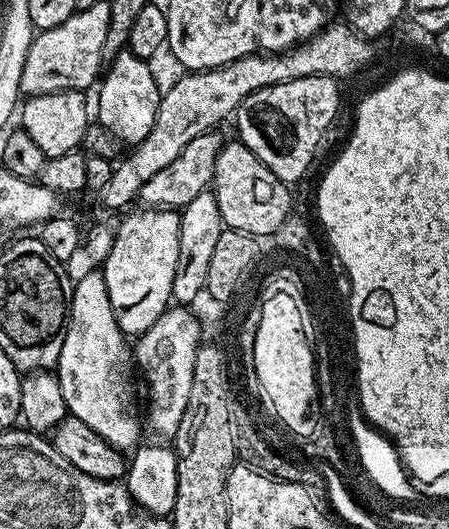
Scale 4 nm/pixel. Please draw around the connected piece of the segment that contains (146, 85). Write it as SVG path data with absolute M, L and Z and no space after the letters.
M123 51L109 62L98 89L98 115L96 121L105 127L115 141L127 147L139 145L152 131L156 123L156 111L160 107L163 90L158 89L158 81L143 58L132 52Z

